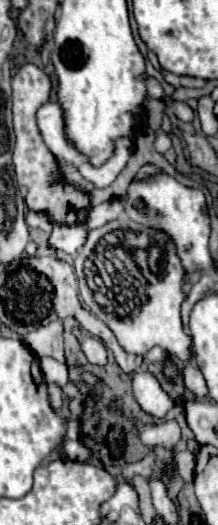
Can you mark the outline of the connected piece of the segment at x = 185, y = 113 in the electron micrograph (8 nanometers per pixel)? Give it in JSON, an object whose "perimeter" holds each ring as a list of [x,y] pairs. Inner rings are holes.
{"perimeter":[[[173,102],[173,112],[183,122],[191,122],[193,120],[193,110],[185,102]]]}

